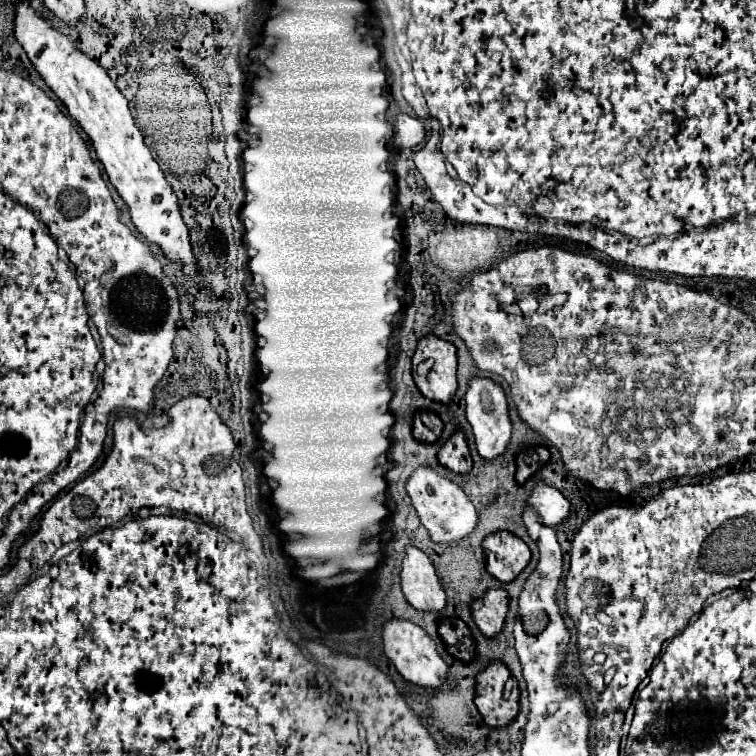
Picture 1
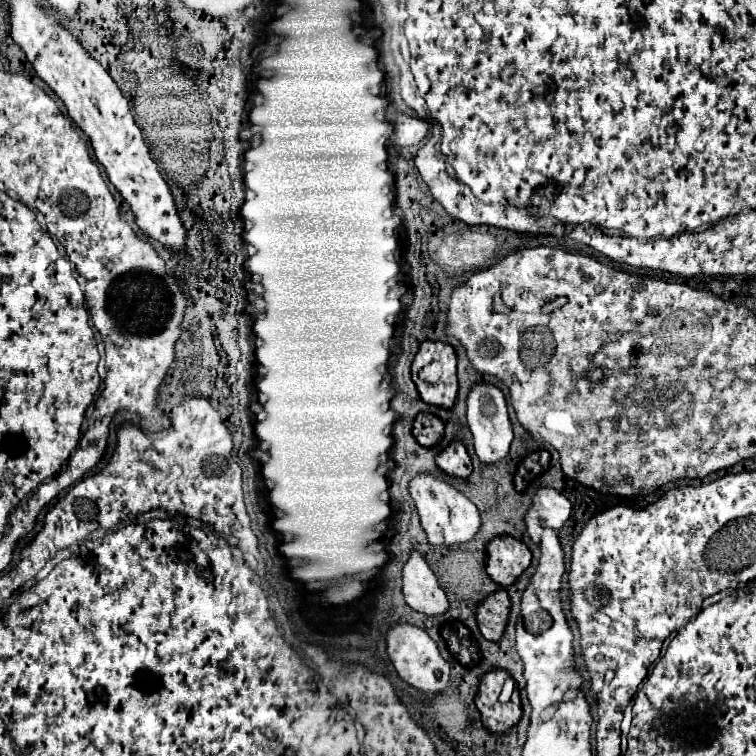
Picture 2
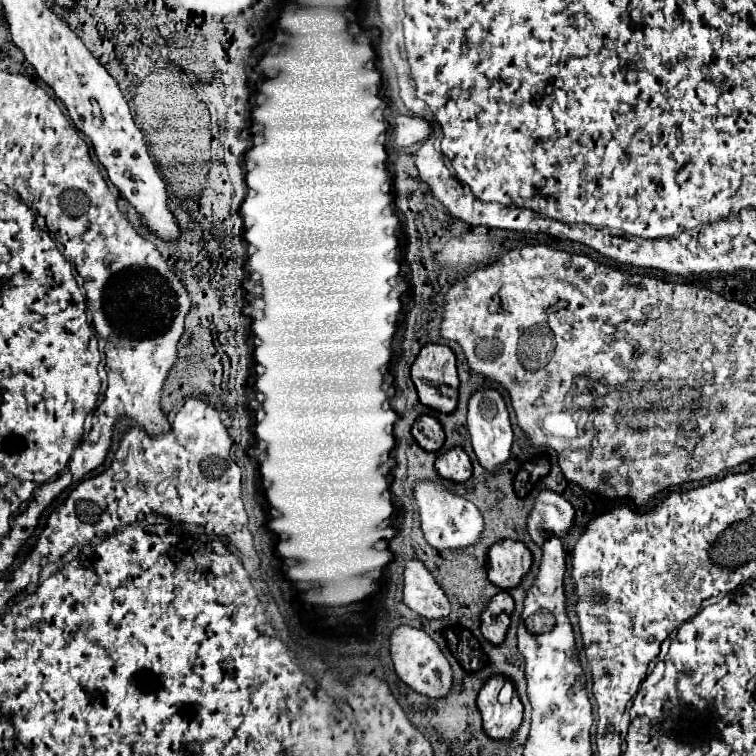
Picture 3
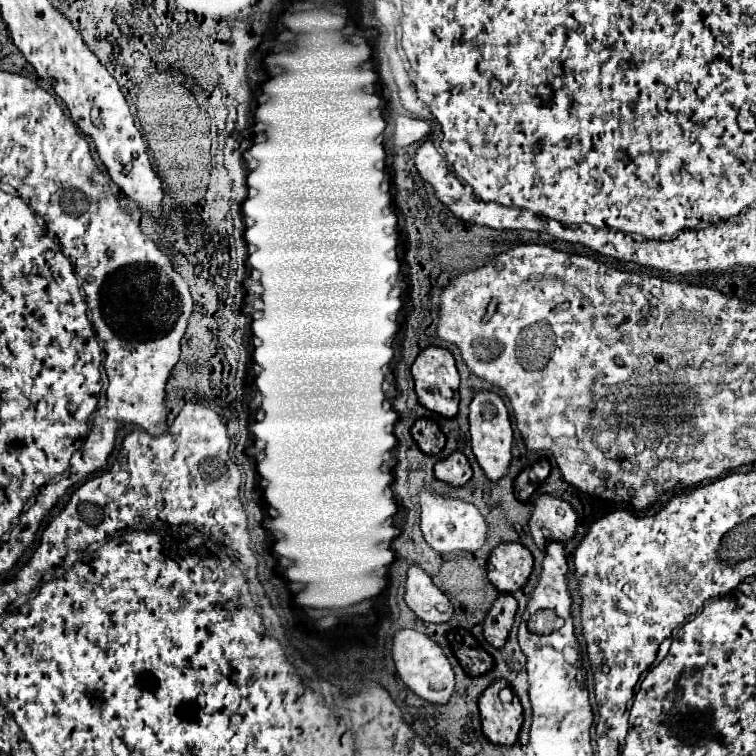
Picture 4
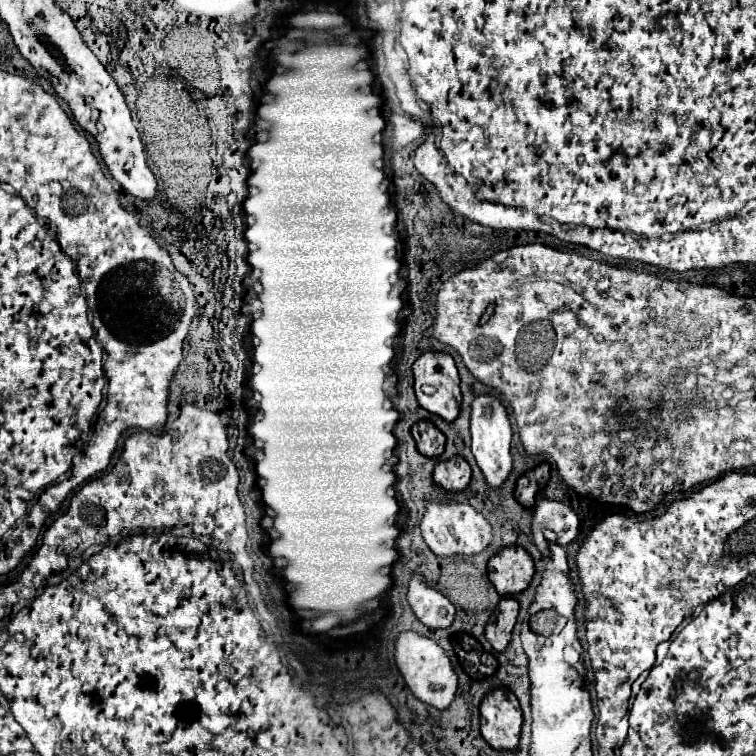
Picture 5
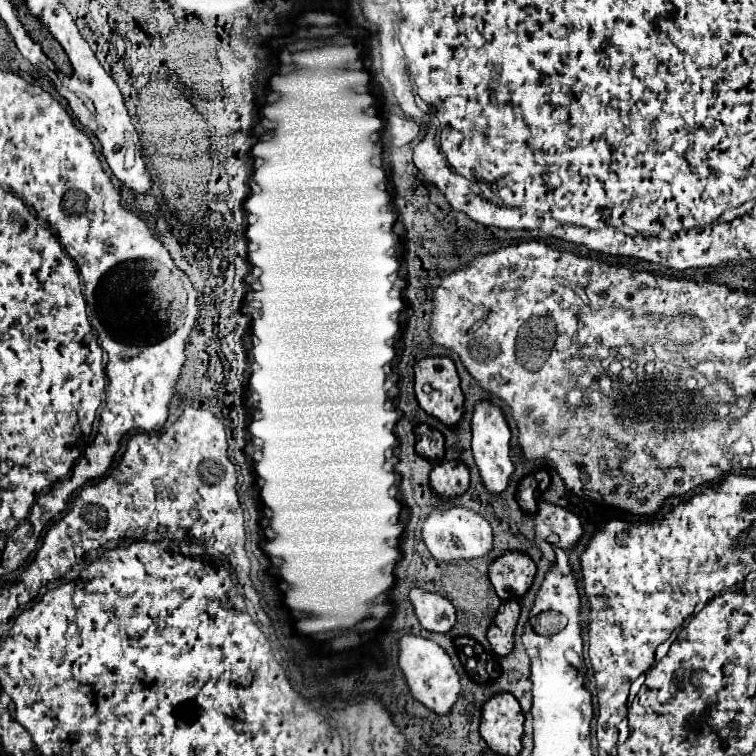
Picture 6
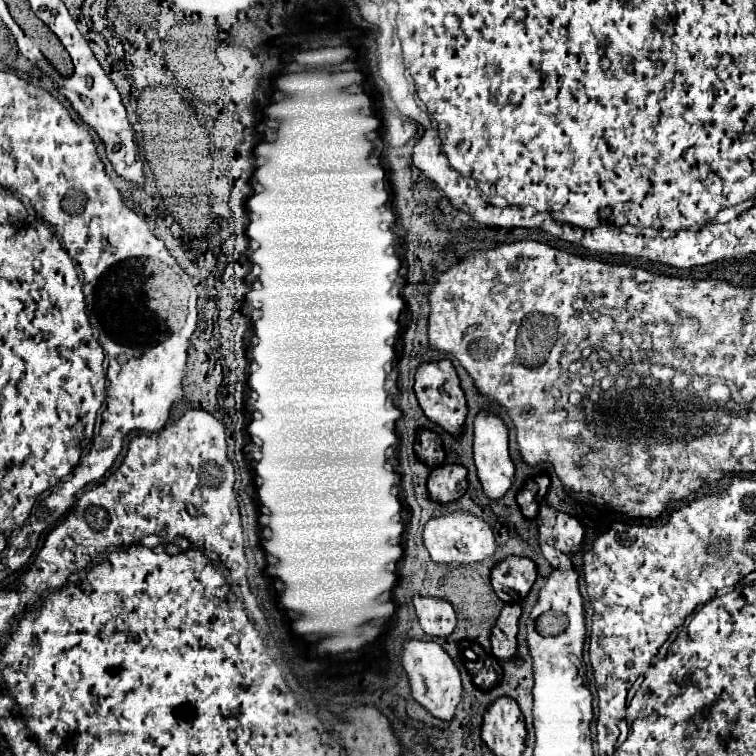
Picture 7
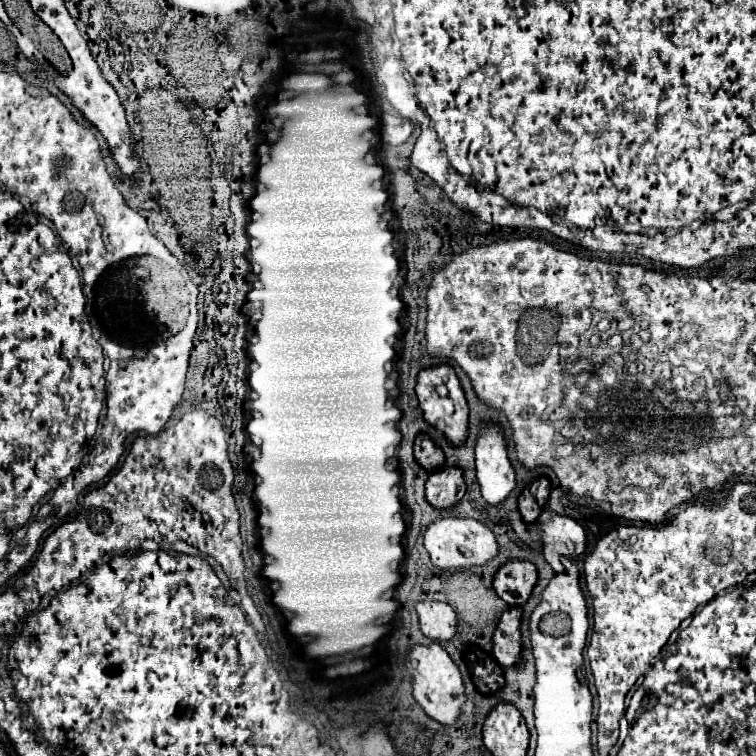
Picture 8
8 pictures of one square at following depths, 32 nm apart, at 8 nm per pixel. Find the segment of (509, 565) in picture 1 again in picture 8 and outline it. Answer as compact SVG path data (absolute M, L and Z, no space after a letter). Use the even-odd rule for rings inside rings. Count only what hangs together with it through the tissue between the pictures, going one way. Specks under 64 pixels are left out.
M508 560L494 574L496 594L510 606L522 606L538 580L536 566L528 560Z

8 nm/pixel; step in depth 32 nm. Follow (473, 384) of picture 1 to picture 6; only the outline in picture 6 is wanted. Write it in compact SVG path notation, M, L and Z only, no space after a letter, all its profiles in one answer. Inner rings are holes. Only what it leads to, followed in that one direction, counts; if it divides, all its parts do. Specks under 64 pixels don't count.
M480 400L474 406L472 414L472 452L476 466L480 468L480 476L490 492L500 494L508 486L508 478L514 472L514 464L510 458L510 428L502 408L498 408L490 400Z

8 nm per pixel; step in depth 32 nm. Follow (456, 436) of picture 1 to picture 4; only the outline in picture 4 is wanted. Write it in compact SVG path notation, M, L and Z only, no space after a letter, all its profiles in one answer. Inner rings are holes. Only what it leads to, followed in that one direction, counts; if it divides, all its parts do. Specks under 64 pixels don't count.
M460 450L438 460L434 466L434 472L436 472L438 480L444 480L452 486L462 486L472 478L472 466Z

